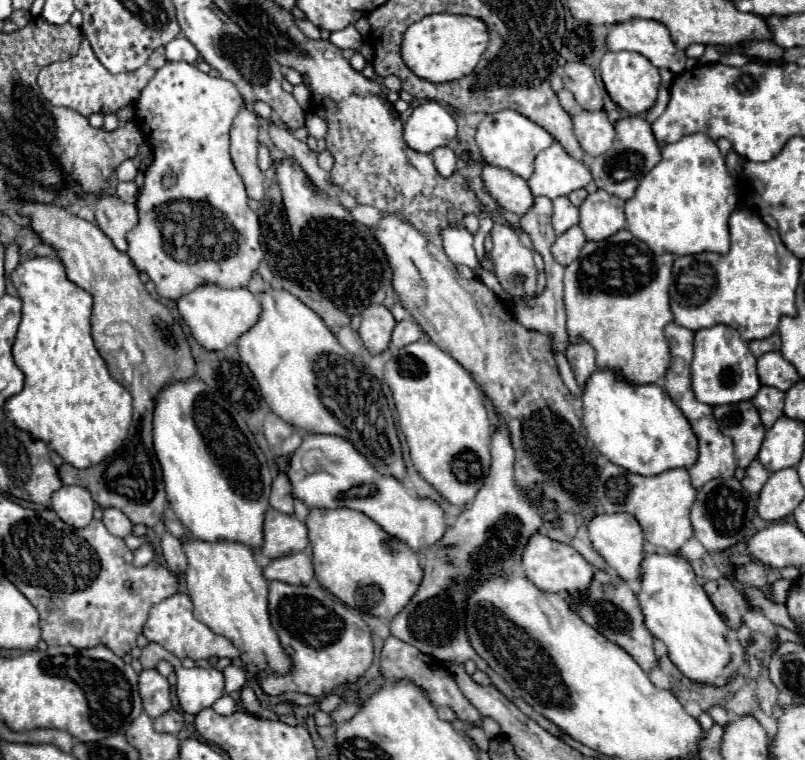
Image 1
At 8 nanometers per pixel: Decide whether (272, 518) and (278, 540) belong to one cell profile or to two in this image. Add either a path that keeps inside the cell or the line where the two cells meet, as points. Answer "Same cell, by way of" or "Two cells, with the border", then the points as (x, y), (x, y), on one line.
Same cell, by way of (281, 528)

